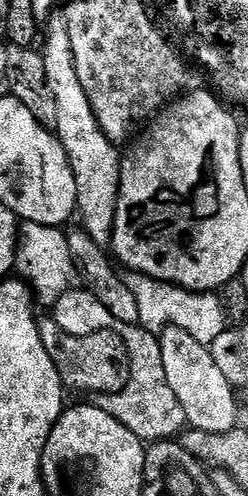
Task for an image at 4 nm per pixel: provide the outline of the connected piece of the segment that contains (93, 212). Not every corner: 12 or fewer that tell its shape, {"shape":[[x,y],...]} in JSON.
{"shape":[[67,25],[41,51],[77,216],[110,245],[120,153],[77,78]]}

